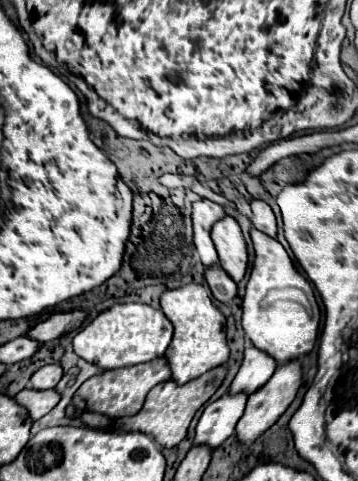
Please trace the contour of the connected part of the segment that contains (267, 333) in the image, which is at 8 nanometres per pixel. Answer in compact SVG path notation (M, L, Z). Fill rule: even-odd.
M251 230L251 240L253 240L253 248L255 248L255 260L253 260L253 268L251 268L251 276L247 280L245 286L245 296L243 296L243 330L247 334L247 338L261 350L265 350L267 354L271 354L275 358L275 362L287 362L291 358L299 358L311 350L307 348L315 348L317 342L317 328L319 324L315 322L317 318L301 304L293 302L293 300L285 300L283 296L279 296L283 292L283 288L297 288L301 292L307 294L309 302L313 302L313 288L311 284L299 274L299 270L295 268L293 260L289 258L289 254L285 252L285 248L265 236L259 230ZM273 294L277 298L273 298ZM297 342L307 342L309 344L297 344Z

